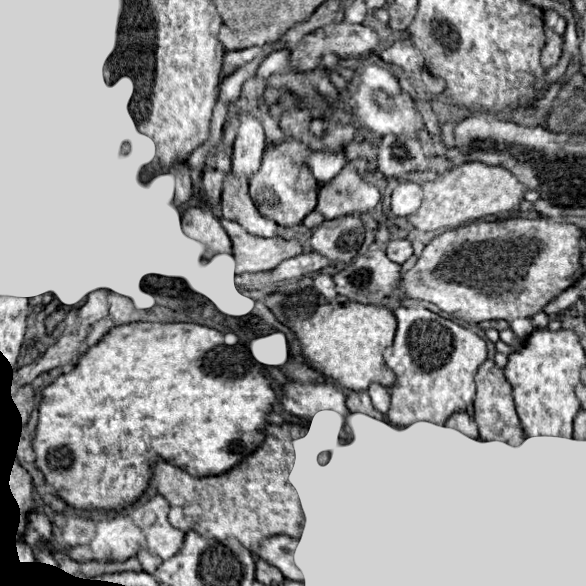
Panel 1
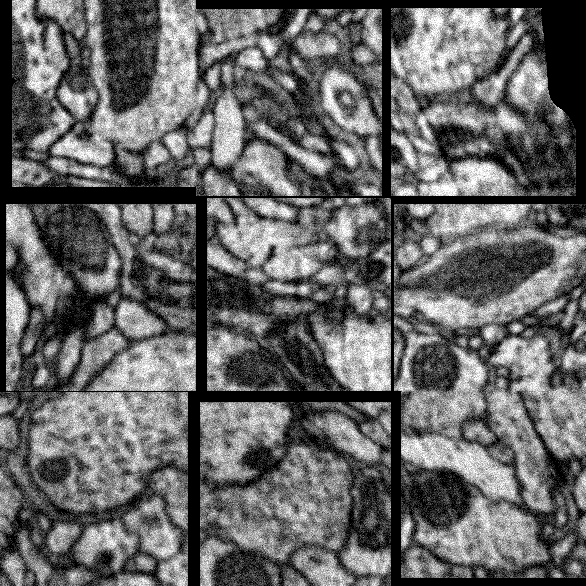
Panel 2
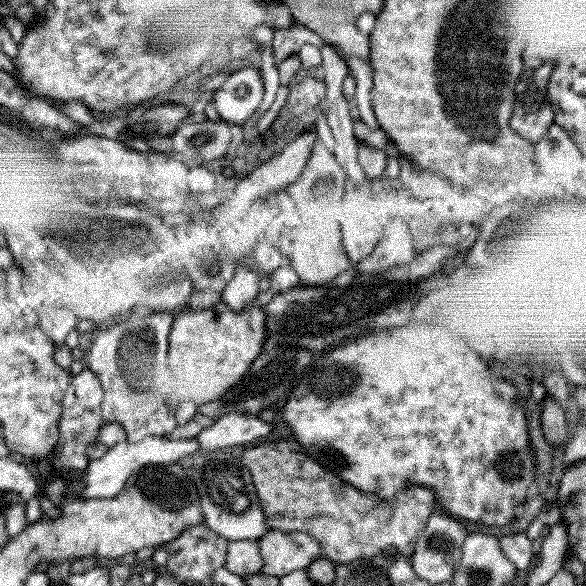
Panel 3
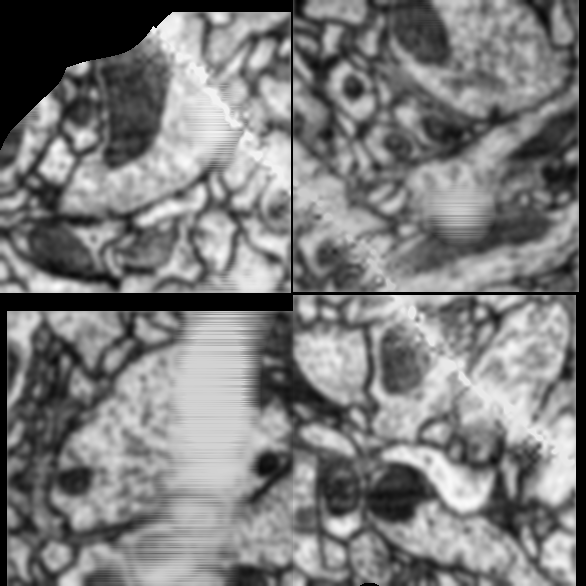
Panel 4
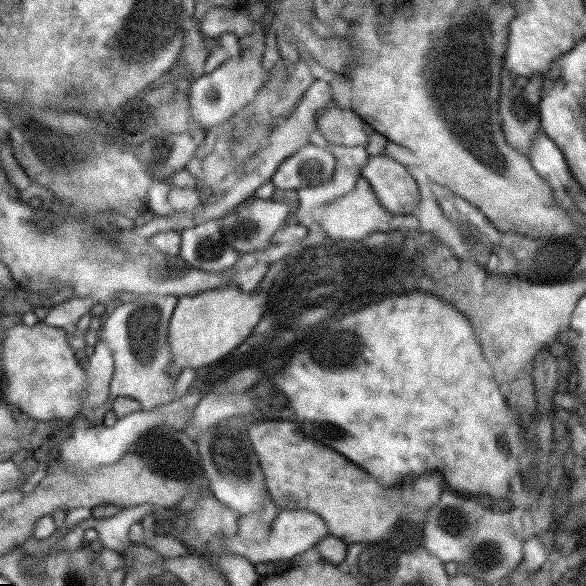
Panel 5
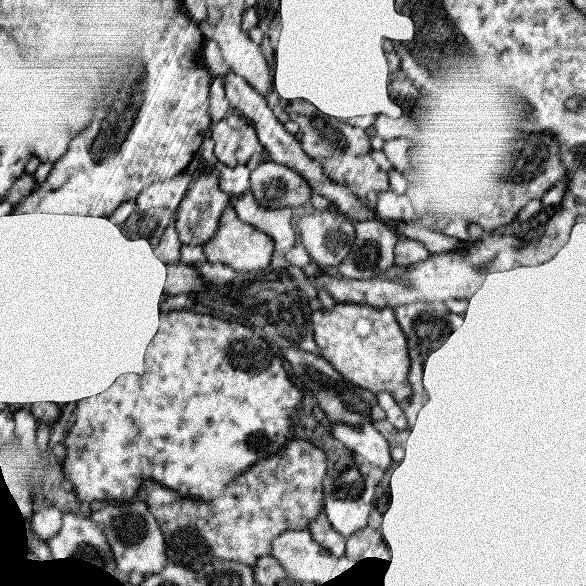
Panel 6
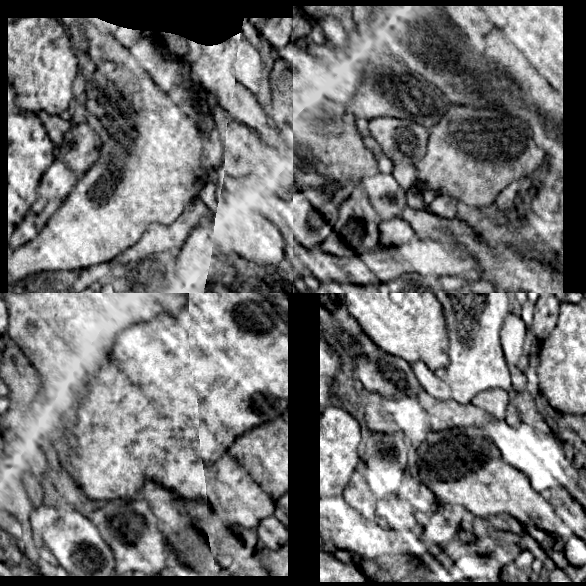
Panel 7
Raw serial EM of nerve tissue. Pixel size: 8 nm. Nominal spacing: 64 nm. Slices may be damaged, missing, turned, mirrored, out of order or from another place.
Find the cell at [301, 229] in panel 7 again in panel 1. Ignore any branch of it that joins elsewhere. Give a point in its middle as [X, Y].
[340, 239]

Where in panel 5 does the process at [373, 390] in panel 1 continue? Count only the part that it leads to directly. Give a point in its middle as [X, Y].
[187, 376]

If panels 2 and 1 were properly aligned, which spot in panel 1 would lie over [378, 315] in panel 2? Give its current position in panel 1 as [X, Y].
[350, 300]

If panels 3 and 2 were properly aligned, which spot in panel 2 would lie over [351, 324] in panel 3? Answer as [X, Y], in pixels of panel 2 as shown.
[243, 317]

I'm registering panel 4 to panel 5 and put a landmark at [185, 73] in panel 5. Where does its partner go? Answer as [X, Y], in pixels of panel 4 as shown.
[381, 71]

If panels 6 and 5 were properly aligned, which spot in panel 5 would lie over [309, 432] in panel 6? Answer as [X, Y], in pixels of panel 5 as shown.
[264, 411]

